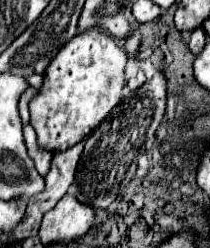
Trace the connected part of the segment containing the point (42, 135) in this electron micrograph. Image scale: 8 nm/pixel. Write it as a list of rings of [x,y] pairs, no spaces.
[[[99,28],[79,32],[61,46],[43,72],[43,84],[37,96],[29,102],[31,126],[35,128],[39,148],[63,152],[89,138],[123,98],[123,86],[127,84],[125,62],[123,48]]]

